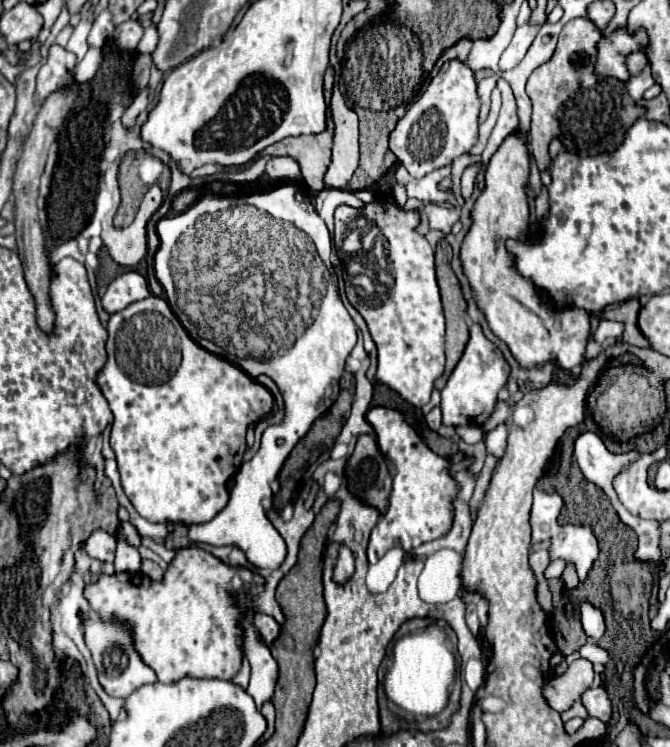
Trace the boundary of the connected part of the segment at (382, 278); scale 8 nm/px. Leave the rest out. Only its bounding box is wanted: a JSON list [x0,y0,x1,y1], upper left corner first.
[334,198,444,408]

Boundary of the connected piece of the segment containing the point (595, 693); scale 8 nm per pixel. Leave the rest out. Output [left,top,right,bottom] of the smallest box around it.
[582,688,612,722]

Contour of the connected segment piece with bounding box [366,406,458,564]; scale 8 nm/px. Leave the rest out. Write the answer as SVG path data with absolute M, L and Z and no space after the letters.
M372 408L368 412L368 422L376 432L380 450L394 462L394 486L390 494L390 506L382 522L378 522L370 534L368 562L376 564L388 548L400 546L402 550L418 548L422 542L444 536L452 526L452 500L458 492L458 484L448 474L448 460L434 454L412 426L406 424L398 410Z

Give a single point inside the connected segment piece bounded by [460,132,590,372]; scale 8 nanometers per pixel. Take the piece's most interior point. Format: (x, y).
(515, 311)

